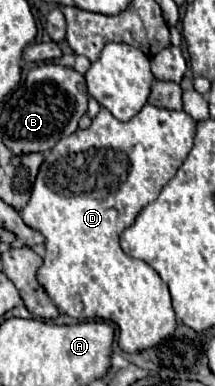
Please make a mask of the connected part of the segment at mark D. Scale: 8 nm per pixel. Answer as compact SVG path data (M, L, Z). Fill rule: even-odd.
M147 103L133 119L123 123L115 119L109 109L101 107L89 129L77 129L73 135L61 139L53 151L45 153L31 199L21 211L23 221L45 237L47 255L37 271L37 279L53 303L73 319L99 317L119 325L119 347L125 353L155 347L173 335L177 327L167 285L145 261L123 253L119 247L119 235L133 223L145 205L157 199L163 189L163 179L169 183L177 173L193 147L193 139L195 119L185 111L171 111Z

